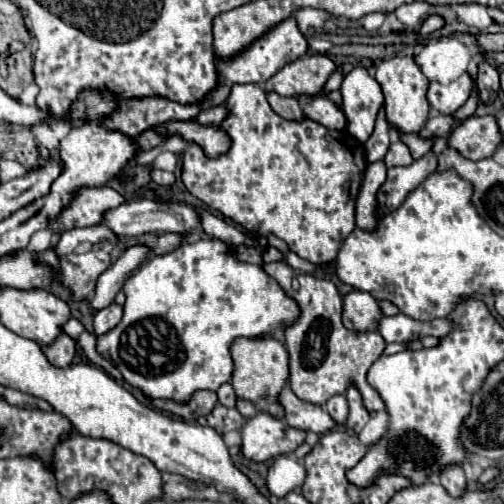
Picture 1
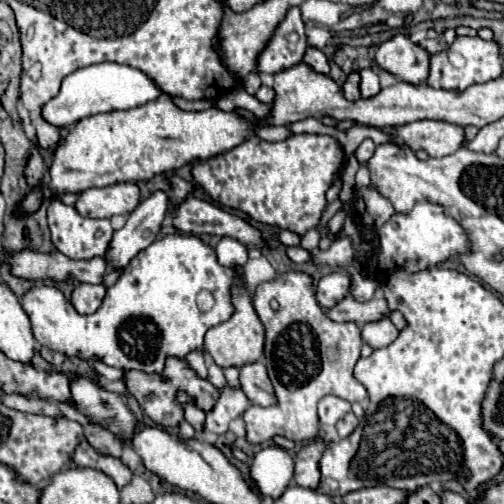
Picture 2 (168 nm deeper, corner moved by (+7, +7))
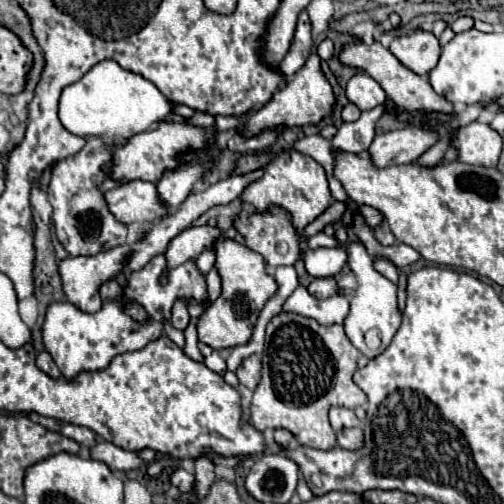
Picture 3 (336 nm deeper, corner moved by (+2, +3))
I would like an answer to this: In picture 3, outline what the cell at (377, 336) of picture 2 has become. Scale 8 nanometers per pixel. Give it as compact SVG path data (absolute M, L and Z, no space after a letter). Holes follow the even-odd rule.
M361 240L349 242L347 244L347 266L351 268L351 272L357 278L357 292L355 298L351 300L351 310L349 316L345 318L345 332L349 336L349 340L353 342L353 346L365 354L367 358L375 358L377 354L381 354L393 340L399 324L401 324L401 312L397 308L397 286L393 282L389 282L385 276L381 276L375 268L373 268L373 258L369 256L369 252L365 250ZM369 330L377 330L379 338L381 338L381 346L377 350L371 350L365 344L365 334Z

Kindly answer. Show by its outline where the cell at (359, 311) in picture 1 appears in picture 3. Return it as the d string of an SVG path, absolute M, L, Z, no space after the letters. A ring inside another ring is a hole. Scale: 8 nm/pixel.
M317 278L317 280L313 280L313 282L309 284L307 290L309 290L315 298L325 300L325 298L329 298L329 296L335 296L339 288L337 288L335 278Z

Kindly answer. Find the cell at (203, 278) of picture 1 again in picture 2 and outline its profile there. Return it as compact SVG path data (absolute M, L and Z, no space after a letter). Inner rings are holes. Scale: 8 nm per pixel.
M166 236L162 240L152 242L148 248L140 250L130 264L124 268L124 274L118 278L114 286L106 290L102 306L94 314L78 314L72 302L54 286L36 284L22 298L22 308L32 322L32 334L40 346L50 348L52 352L62 352L68 358L76 356L88 362L100 360L108 366L122 370L144 370L144 372L162 372L164 360L168 356L184 358L192 350L202 350L204 332L232 316L232 300L230 286L242 284L242 278L232 272L232 268L224 268L216 260L214 248L206 246L196 236ZM208 292L212 296L210 310L202 310L198 306L198 294Z

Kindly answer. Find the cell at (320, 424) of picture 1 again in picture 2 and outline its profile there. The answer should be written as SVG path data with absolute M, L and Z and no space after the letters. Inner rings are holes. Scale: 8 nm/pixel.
M260 360L252 364L244 364L240 368L240 388L246 392L252 404L270 406L276 402L276 396L272 392L272 382L268 380L266 366Z

